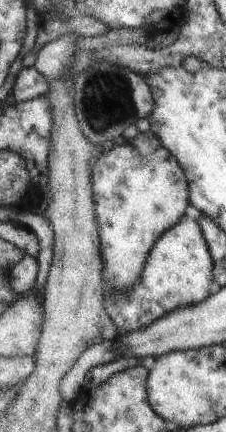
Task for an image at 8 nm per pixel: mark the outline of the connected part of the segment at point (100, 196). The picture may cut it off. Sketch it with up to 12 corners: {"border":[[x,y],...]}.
{"border":[[150,131],[91,164],[101,276],[128,290],[188,207]]}

